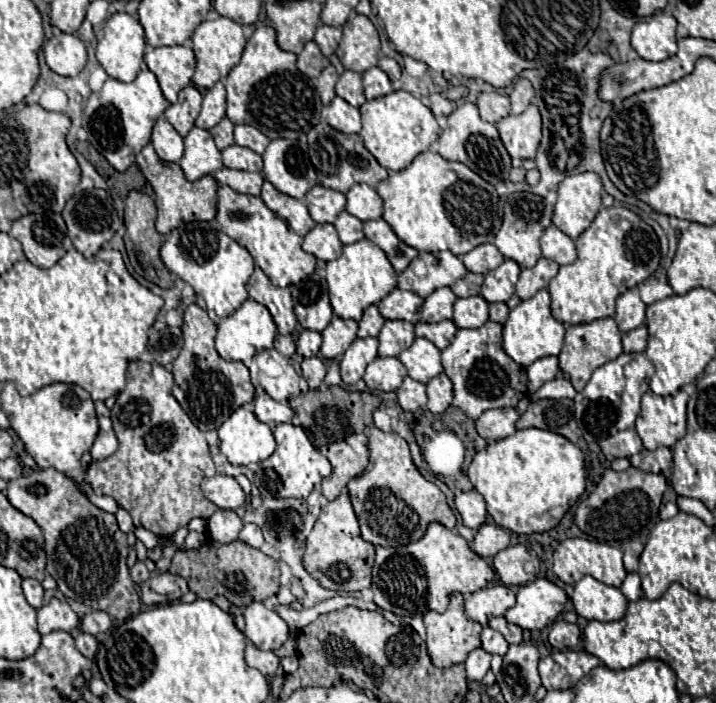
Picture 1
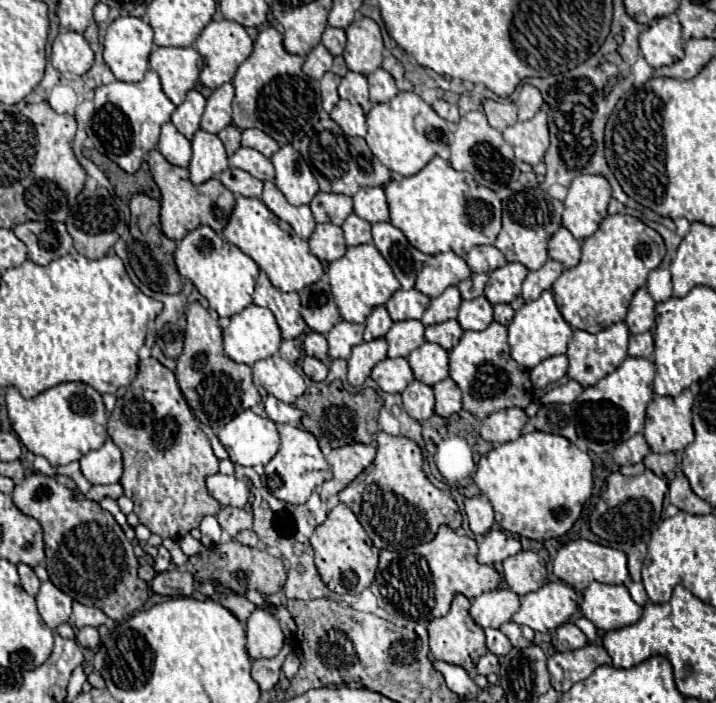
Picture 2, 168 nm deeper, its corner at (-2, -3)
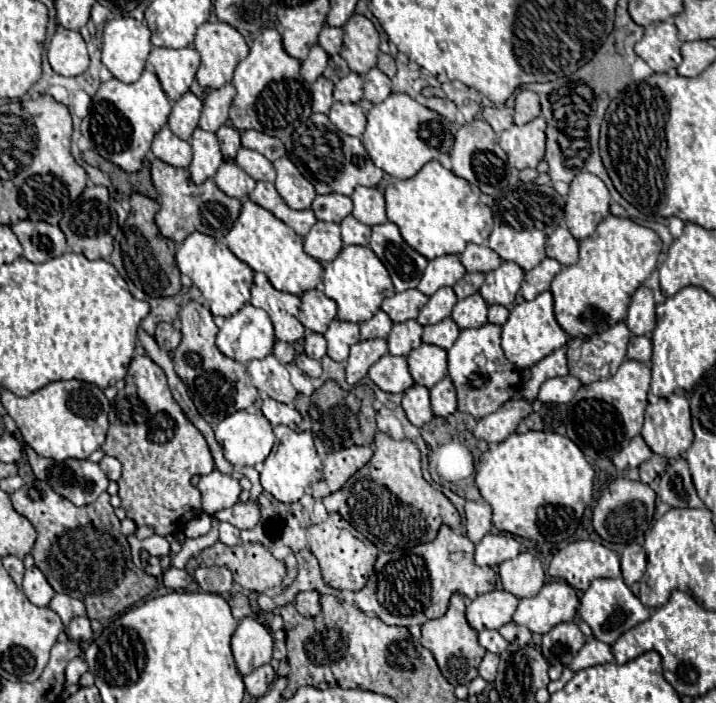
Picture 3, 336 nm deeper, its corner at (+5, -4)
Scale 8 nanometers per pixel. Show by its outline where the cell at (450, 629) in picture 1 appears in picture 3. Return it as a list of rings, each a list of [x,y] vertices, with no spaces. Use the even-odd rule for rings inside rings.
[[[455,593],[451,597],[449,609],[443,617],[427,621],[427,623],[421,625],[421,645],[433,653],[441,673],[445,675],[445,679],[451,685],[471,683],[477,677],[477,667],[479,667],[479,663],[485,655],[485,649],[481,649],[481,645],[477,643],[477,631],[471,629],[467,619],[465,619],[465,599],[463,599],[463,595]]]

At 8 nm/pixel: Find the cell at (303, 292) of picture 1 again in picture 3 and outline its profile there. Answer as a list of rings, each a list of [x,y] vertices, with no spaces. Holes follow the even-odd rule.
[[[309,289],[301,293],[301,309],[299,309],[299,321],[315,331],[325,333],[329,323],[337,317],[337,305],[333,299],[325,297],[319,289]]]

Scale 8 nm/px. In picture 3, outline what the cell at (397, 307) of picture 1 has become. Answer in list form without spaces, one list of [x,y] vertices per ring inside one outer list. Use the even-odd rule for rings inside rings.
[[[407,289],[387,297],[381,309],[391,317],[391,321],[409,321],[415,319],[421,307],[427,303],[427,297],[417,289]]]

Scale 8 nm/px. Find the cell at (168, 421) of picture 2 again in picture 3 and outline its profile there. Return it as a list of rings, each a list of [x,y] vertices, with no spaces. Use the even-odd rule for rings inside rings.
[[[147,355],[133,357],[125,377],[125,389],[117,393],[109,411],[109,431],[107,439],[101,445],[103,453],[117,457],[123,463],[123,475],[119,483],[119,497],[123,501],[123,509],[127,517],[135,521],[137,527],[151,527],[157,535],[167,537],[183,531],[183,527],[203,513],[201,509],[201,493],[191,483],[193,475],[211,473],[215,469],[211,451],[203,439],[203,435],[195,429],[195,425],[185,417],[183,409],[173,399],[167,377],[159,365],[155,365]]]

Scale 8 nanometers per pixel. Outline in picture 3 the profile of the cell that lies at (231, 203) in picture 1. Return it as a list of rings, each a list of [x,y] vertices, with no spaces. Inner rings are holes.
[[[251,199],[241,201],[241,213],[231,231],[225,235],[225,241],[227,247],[253,271],[265,273],[277,291],[301,295],[303,291],[315,289],[321,283],[323,267],[317,259],[303,251],[303,239],[273,213],[253,203]]]

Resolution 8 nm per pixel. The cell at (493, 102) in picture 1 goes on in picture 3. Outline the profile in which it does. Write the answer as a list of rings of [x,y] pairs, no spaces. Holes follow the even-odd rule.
[[[485,107],[483,119],[491,125],[495,133],[501,133],[513,125],[513,109],[507,107]]]

